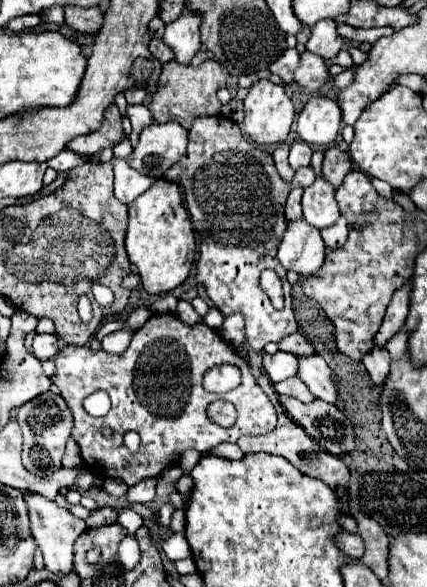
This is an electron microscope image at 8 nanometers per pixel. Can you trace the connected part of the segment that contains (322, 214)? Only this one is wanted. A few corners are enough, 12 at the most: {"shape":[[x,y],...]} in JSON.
{"shape":[[313,152],[315,182],[303,194],[303,218],[319,230],[341,216],[335,188],[323,180]]}

